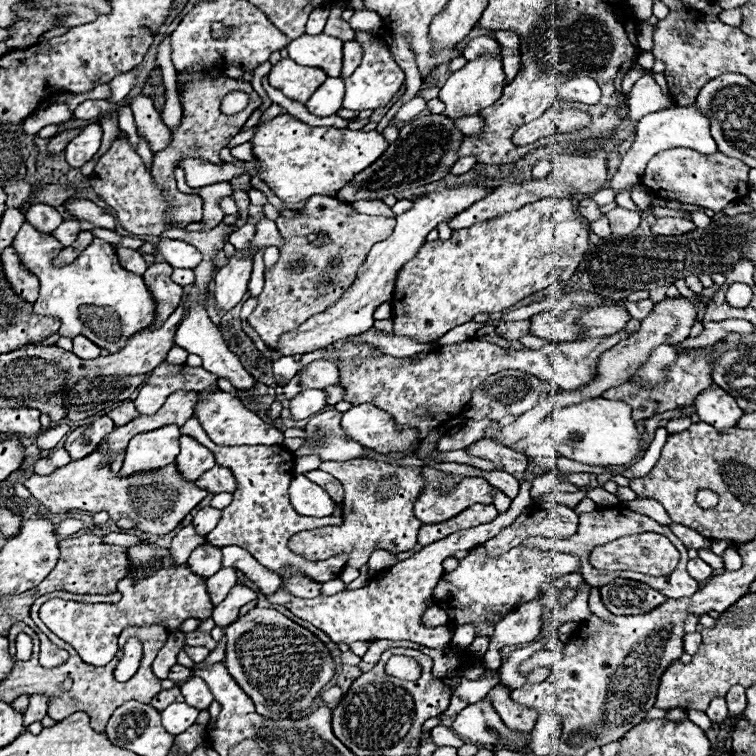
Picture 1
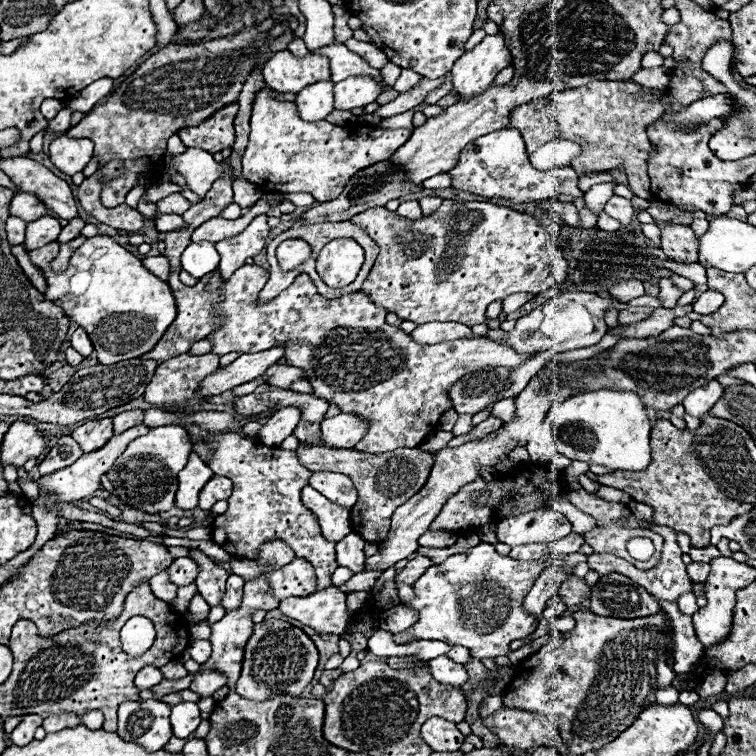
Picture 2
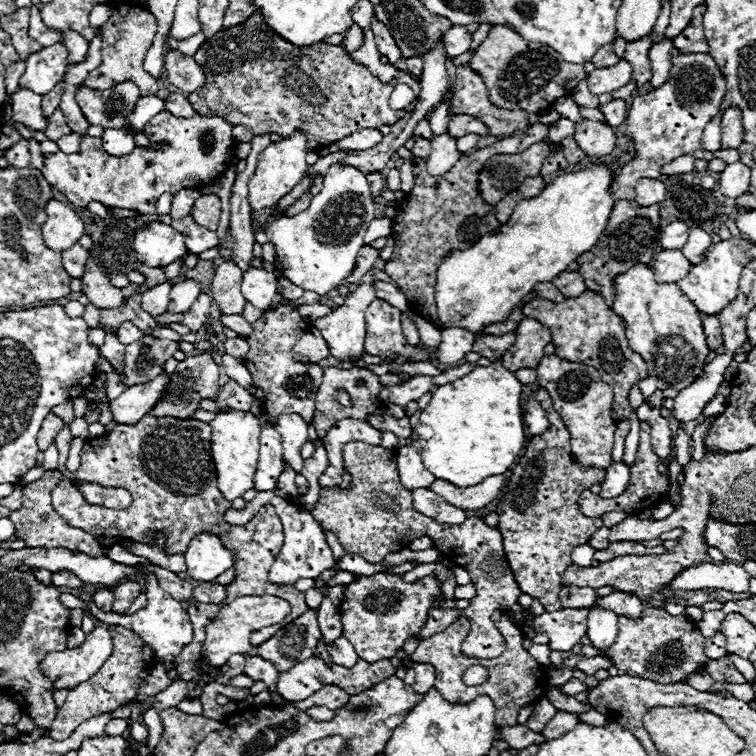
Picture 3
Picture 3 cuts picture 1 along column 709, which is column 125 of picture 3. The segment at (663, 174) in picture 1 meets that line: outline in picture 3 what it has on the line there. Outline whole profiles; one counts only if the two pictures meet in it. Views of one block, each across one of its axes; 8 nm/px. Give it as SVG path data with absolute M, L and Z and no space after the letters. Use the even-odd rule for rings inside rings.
M160 112L144 126L144 134L148 134L152 142L164 142L166 148L152 150L144 146L114 158L102 148L102 138L84 136L80 152L76 154L46 154L46 166L40 172L48 184L58 188L74 206L84 208L96 200L104 206L154 214L154 202L162 192L176 194L182 188L206 186L224 174L234 160L236 140L232 136L232 124L220 116L204 118L196 114L192 118L176 118L170 112Z

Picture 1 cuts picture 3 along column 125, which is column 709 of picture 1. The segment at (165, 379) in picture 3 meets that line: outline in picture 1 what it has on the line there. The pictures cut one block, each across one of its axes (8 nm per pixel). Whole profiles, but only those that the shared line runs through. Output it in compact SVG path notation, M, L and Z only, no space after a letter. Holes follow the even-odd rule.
M704 390L696 398L696 414L700 416L702 422L712 424L714 428L732 428L744 414L738 406L736 400L726 394L724 390Z

